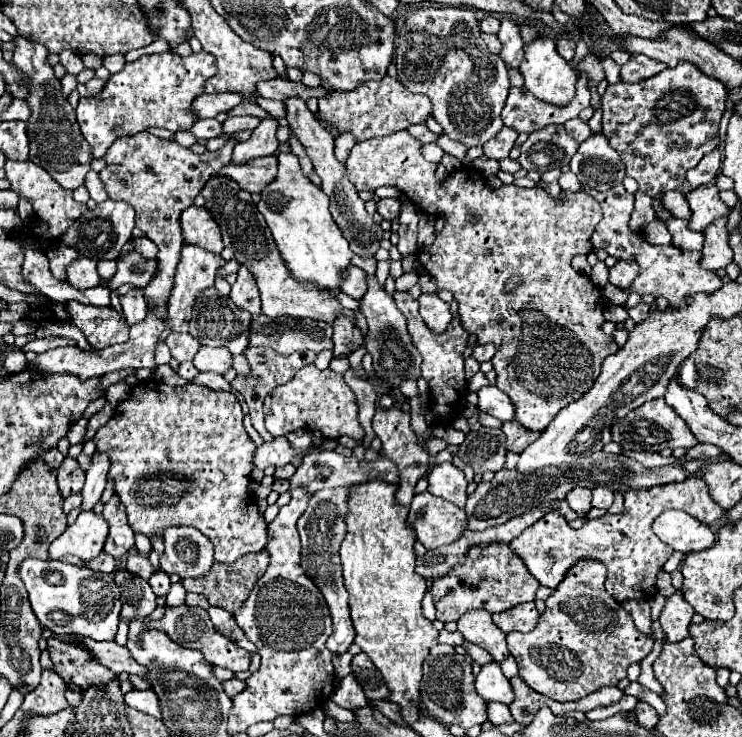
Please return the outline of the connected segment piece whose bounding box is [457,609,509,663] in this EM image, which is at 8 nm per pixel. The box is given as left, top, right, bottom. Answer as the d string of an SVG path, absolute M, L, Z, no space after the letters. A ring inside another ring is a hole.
M483 609L467 611L457 621L457 625L459 625L459 631L463 633L465 641L483 647L493 657L495 663L501 663L509 657L509 649L507 649L507 643L505 643L505 633L497 631L497 627L493 627L491 613L483 611Z

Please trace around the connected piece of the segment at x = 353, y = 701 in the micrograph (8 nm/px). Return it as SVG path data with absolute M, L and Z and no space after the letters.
M349 673L347 677L341 679L341 685L339 689L333 693L331 697L339 707L345 707L345 709L359 709L359 707L365 707L369 703L369 699L365 697L363 689L359 687L359 683L355 681L355 675Z

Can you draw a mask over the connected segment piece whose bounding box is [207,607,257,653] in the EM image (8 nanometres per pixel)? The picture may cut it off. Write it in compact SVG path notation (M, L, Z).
M209 607L207 613L209 613L209 617L211 617L215 629L217 629L221 635L229 637L233 643L237 643L239 647L247 649L249 653L257 653L257 647L245 637L245 633L243 633L241 627L235 623L235 619L233 619L231 613L227 613L225 609L219 609L219 607Z

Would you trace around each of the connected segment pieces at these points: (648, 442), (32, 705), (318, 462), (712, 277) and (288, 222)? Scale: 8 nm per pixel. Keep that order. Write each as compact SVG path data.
M653 399L629 411L629 415L625 415L623 419L615 419L611 431L613 431L613 441L619 443L623 449L631 449L631 451L659 453L663 449L677 449L677 447L689 449L697 445L697 439L689 431L687 423L679 415L675 415L673 407L669 407L665 399Z
M45 669L41 675L39 687L25 695L21 713L25 715L25 711L33 711L37 715L53 715L53 713L65 709L67 707L65 689L67 689L65 681L55 671Z
M313 451L313 453L307 453L301 457L301 465L297 467L295 475L289 477L289 483L291 487L305 487L309 489L311 493L319 491L319 489L325 489L325 487L343 487L343 485L359 485L359 483L365 483L369 479L385 479L389 483L397 483L399 479L399 471L397 471L397 465L391 461L391 459L385 459L385 457L377 457L375 461L367 461L367 459L355 459L353 455L351 457L343 457L335 451Z
M621 183L611 187L605 193L599 193L599 191L583 187L583 185L581 185L581 191L595 197L603 207L603 219L597 225L593 239L591 239L595 249L603 249L609 255L613 255L615 259L637 261L637 265L639 265L639 275L631 283L629 291L635 291L639 295L651 293L653 297L665 297L669 301L669 305L685 305L685 297L691 297L701 291L715 293L717 289L721 289L723 283L721 283L719 275L715 271L701 269L701 251L683 251L673 245L651 245L645 241L643 233L629 229L629 217L633 211L635 197L629 195Z
M281 153L277 155L277 161L279 161L277 177L259 193L261 201L257 203L257 209L265 217L267 227L281 251L281 257L285 259L295 279L315 281L323 289L337 289L341 283L341 273L349 267L349 259L353 257L353 253L349 249L347 239L341 235L341 229L337 227L337 223L329 213L329 197L311 181L307 181L307 177L299 177L299 159L293 153Z

